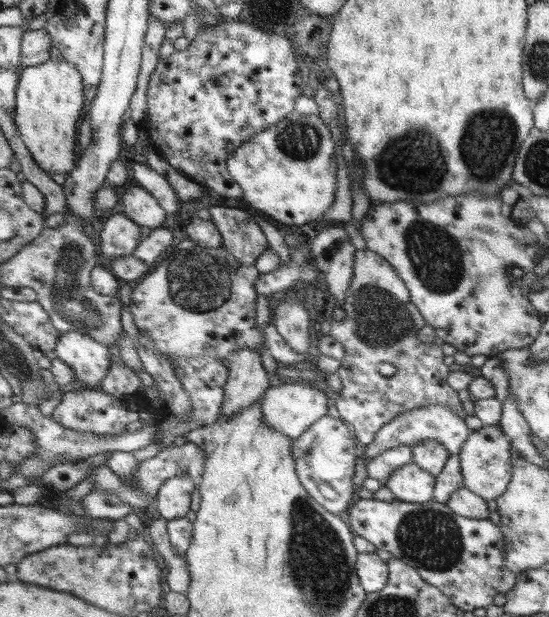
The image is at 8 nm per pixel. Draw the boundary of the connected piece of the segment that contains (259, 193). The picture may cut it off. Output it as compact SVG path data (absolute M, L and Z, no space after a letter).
M293 109L275 125L265 127L261 132L251 135L251 138L243 140L227 160L227 171L242 188L243 201L249 207L283 225L299 228L304 223L321 219L333 202L337 187L333 147L331 135L317 115L300 114Z

